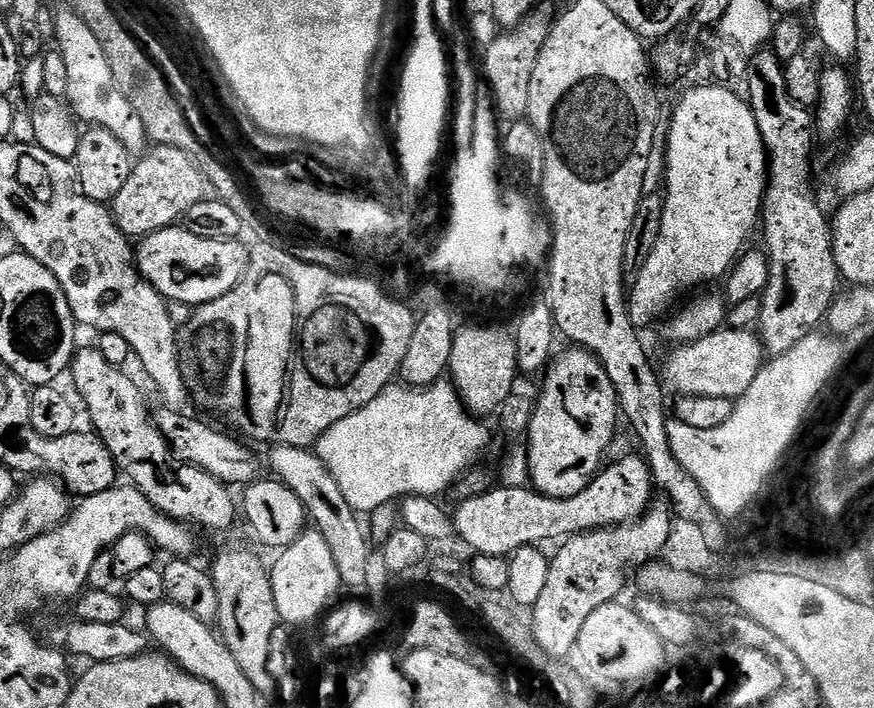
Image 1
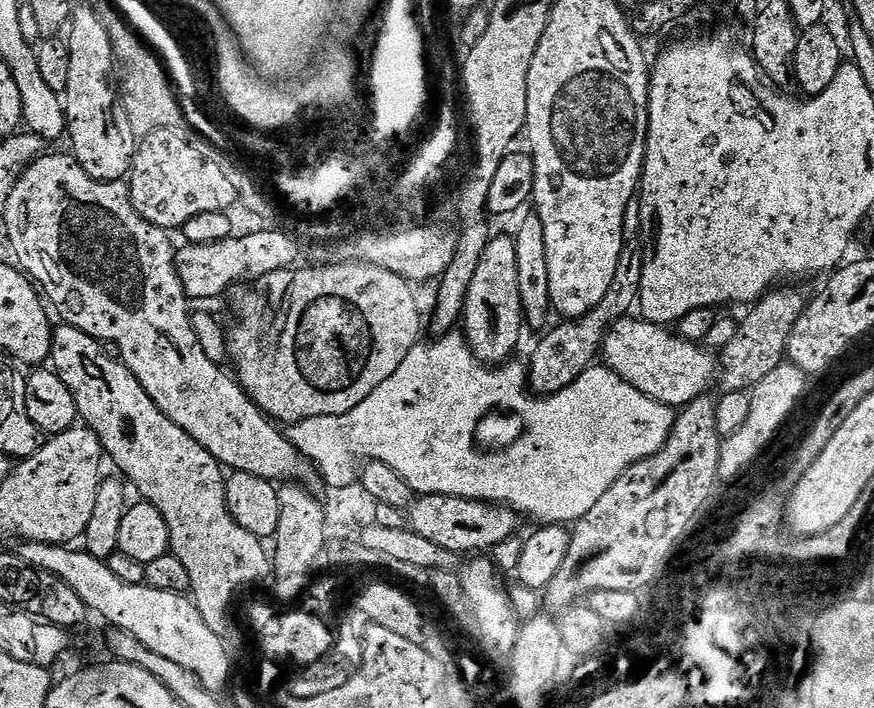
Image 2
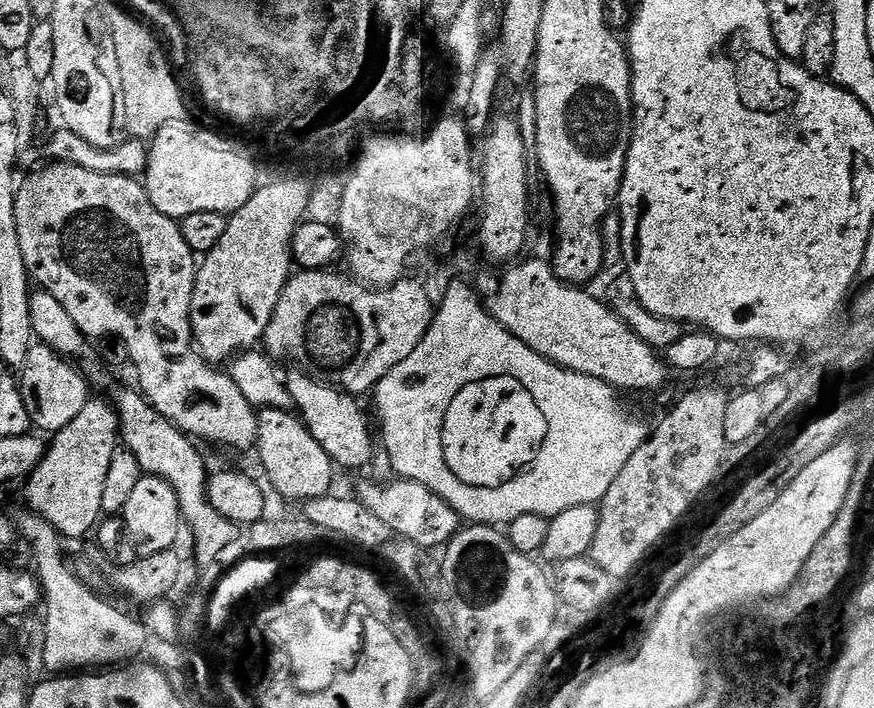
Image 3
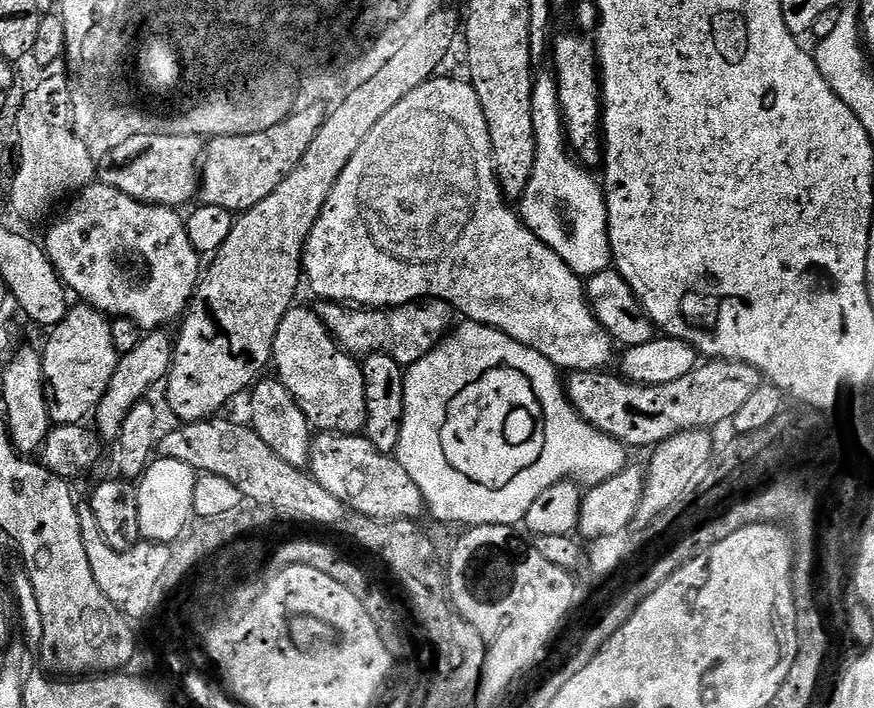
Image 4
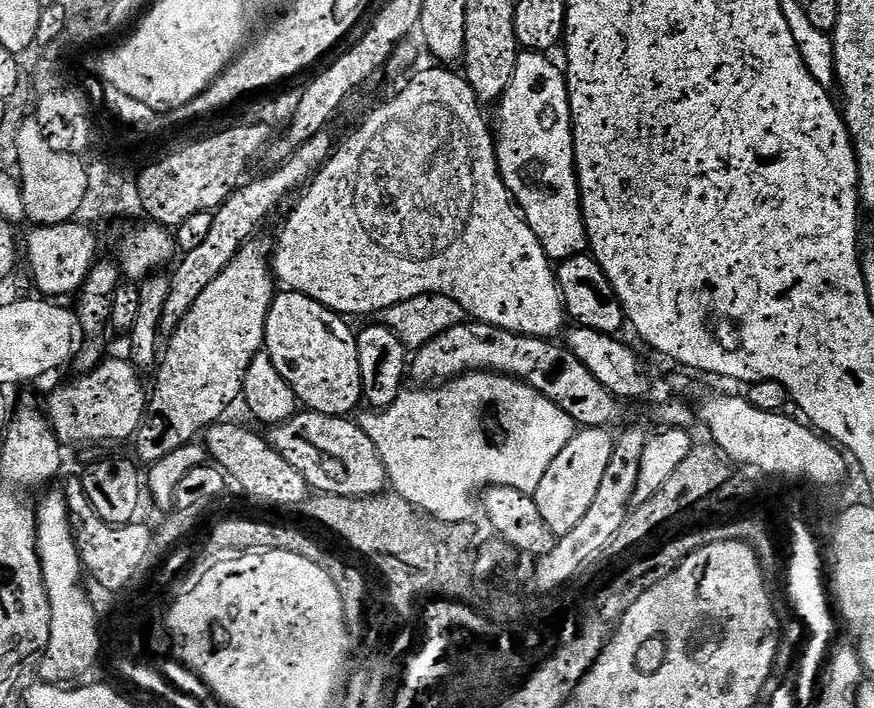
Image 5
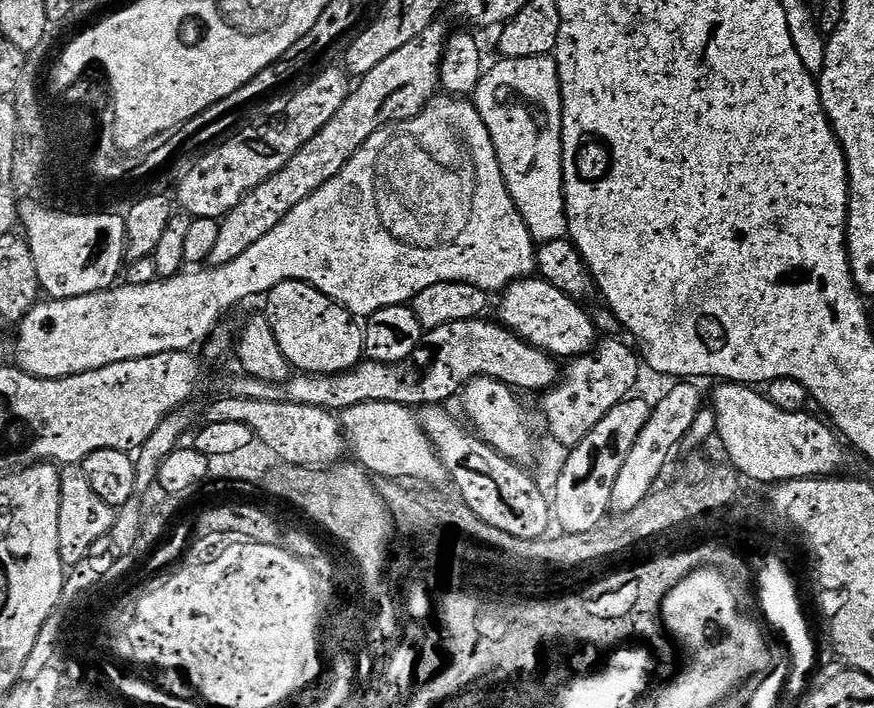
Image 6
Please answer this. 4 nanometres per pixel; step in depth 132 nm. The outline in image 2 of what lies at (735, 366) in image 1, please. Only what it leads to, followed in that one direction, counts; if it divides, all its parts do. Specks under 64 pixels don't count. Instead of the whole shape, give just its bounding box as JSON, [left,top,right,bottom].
[602,318,718,410]

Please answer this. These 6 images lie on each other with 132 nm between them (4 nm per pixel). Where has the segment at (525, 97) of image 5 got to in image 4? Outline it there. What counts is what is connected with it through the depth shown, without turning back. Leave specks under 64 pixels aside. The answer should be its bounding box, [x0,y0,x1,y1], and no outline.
[518,75,613,278]

